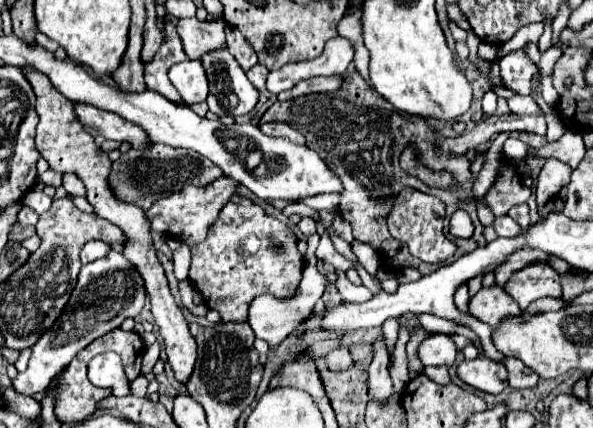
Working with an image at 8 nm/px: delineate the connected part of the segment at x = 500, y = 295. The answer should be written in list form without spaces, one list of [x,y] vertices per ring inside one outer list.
[[[499,285],[483,287],[477,295],[469,299],[469,313],[479,321],[495,327],[505,315],[517,315],[521,309],[515,299]]]

